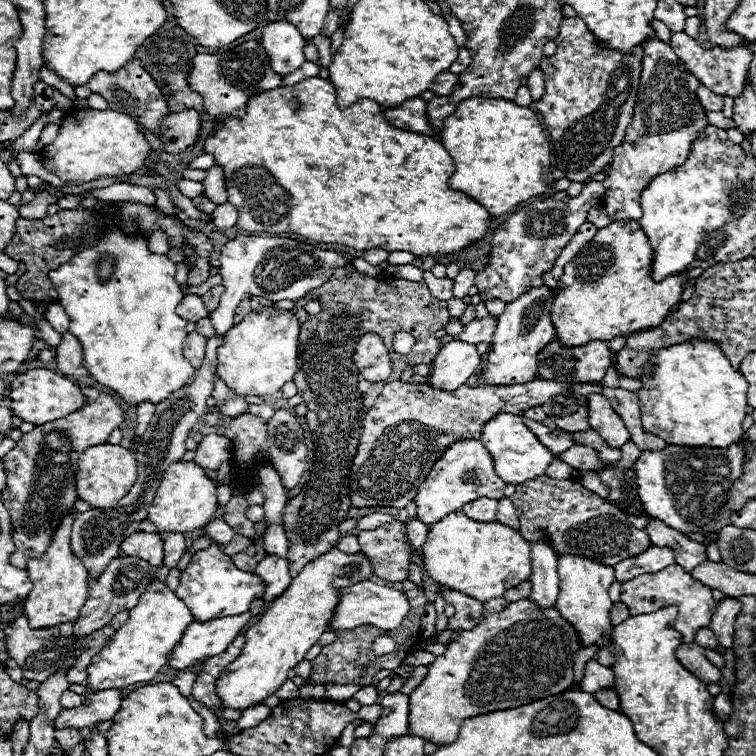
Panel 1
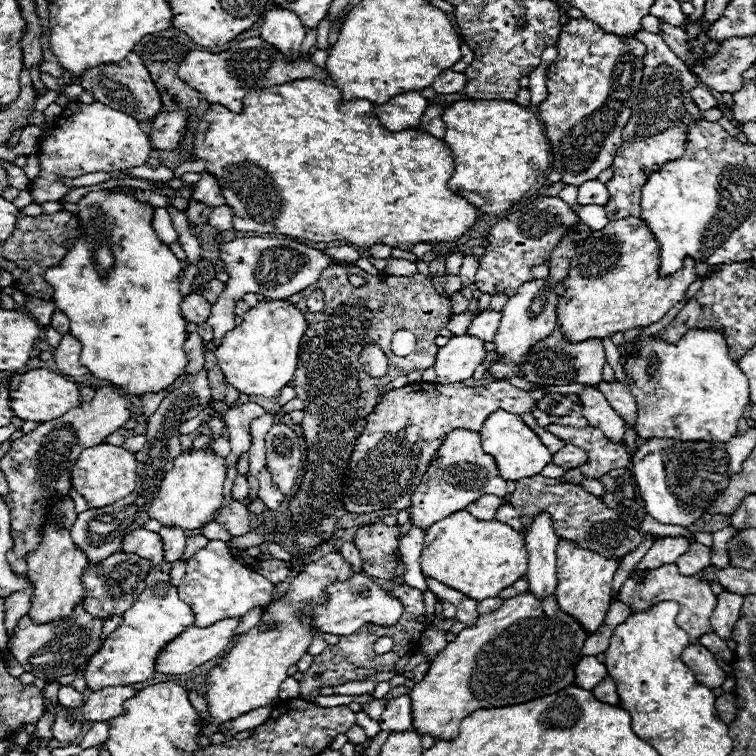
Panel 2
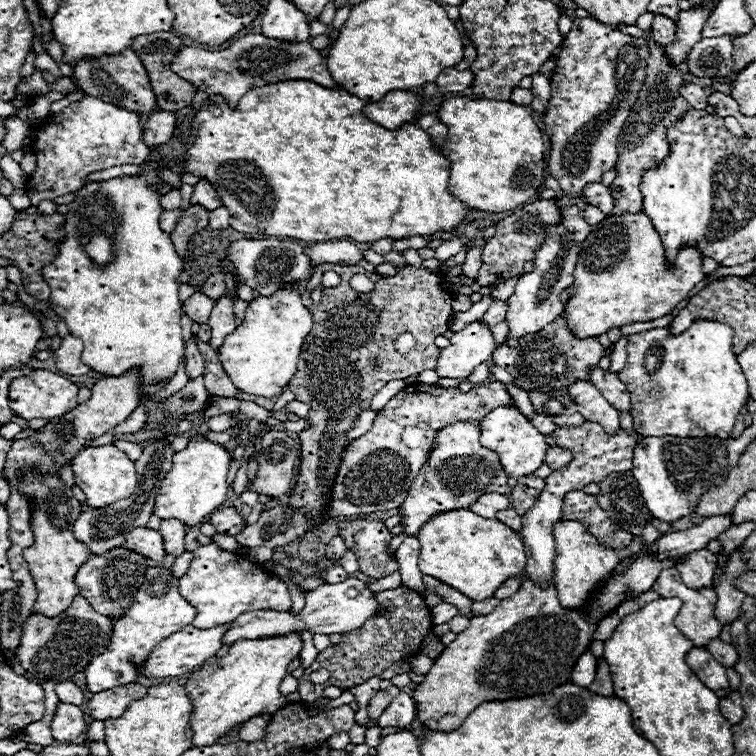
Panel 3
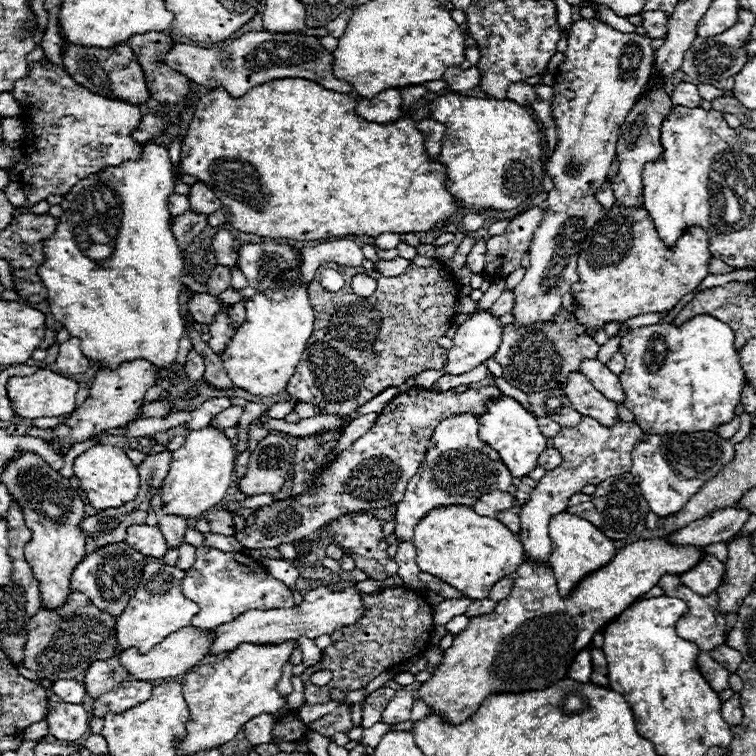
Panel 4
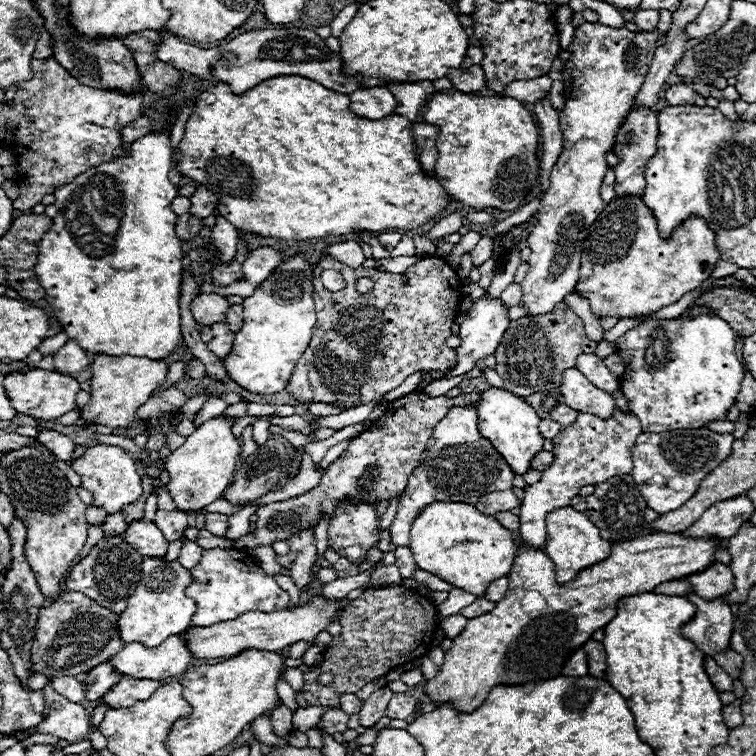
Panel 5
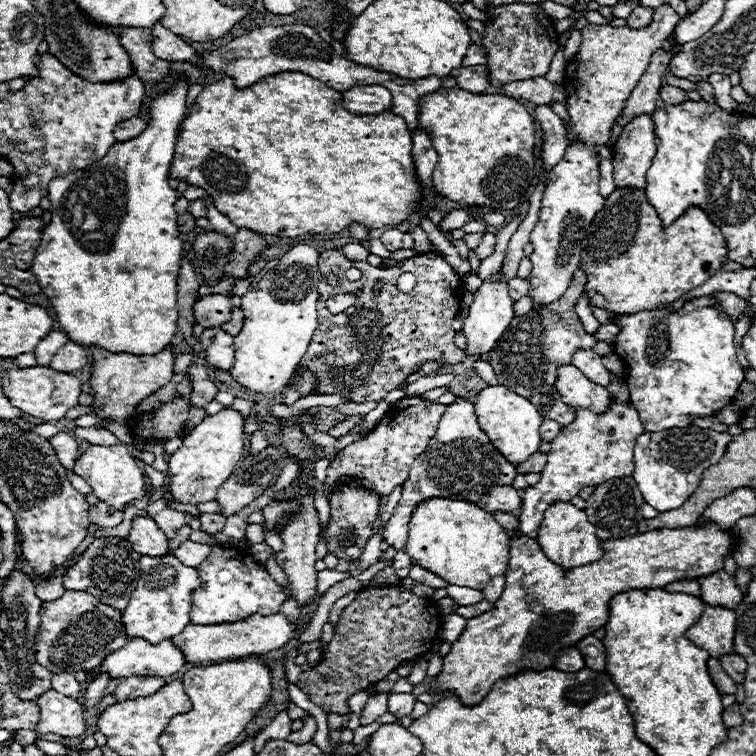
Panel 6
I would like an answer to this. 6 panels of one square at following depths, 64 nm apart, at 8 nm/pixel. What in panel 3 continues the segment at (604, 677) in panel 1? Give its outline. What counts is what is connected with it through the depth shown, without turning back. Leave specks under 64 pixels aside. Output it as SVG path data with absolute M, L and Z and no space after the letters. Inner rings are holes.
M586 652L586 654L582 654L582 658L578 658L578 662L572 670L572 682L588 688L594 682L596 672L598 672L598 660L590 652Z

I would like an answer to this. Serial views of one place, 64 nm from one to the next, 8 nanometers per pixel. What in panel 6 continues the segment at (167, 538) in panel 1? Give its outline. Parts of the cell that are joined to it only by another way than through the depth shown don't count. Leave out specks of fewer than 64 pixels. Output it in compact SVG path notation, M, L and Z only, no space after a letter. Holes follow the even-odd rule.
M164 508L162 512L158 512L154 516L154 522L160 526L160 530L166 534L168 540L176 538L176 532L186 526L186 514L184 512L178 512L178 510L170 510L170 508Z

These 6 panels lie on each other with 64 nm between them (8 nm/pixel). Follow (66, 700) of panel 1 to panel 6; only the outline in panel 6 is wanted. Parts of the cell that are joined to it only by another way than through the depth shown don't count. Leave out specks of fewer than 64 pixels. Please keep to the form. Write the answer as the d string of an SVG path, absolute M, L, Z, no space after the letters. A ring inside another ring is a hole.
M62 672L62 674L54 674L52 676L52 688L58 690L60 694L66 694L74 700L80 700L82 698L82 686L80 682L76 682L76 678L68 672Z

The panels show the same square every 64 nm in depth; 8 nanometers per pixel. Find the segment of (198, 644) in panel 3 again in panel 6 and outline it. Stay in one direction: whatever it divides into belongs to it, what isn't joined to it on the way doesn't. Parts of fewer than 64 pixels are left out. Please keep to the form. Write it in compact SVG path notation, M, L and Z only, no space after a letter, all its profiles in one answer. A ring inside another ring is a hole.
M142 638L128 640L126 646L110 654L100 670L112 678L128 676L172 676L186 664L184 654L172 644L172 640L160 644L148 644Z

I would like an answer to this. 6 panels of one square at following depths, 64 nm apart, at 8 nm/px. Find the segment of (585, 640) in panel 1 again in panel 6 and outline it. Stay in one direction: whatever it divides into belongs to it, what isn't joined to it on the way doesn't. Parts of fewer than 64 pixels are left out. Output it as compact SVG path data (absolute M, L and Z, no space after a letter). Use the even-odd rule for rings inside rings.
M556 502L544 512L542 530L538 530L538 544L542 546L546 556L566 572L578 566L592 564L604 556L602 542L596 536L596 526L588 522L588 516L584 510L576 508L570 502Z

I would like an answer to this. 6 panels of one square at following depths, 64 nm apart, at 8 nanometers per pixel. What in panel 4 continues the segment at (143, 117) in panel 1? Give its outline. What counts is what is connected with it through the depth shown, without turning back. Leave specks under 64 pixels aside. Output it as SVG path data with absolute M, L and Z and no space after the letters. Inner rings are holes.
M62 40L62 44L64 44L64 66L66 66L66 72L74 78L74 82L86 86L88 90L104 98L122 100L128 104L148 104L150 92L146 88L144 72L130 46L122 44L112 50L102 50L102 48L72 46L66 40Z

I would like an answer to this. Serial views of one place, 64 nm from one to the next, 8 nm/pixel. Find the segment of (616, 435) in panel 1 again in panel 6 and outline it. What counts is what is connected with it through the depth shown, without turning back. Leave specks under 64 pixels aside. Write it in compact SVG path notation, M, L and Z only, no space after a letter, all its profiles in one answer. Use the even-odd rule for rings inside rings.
M560 366L556 388L562 396L562 402L574 408L594 410L596 414L604 414L610 406L610 394L604 386L590 382L576 366Z

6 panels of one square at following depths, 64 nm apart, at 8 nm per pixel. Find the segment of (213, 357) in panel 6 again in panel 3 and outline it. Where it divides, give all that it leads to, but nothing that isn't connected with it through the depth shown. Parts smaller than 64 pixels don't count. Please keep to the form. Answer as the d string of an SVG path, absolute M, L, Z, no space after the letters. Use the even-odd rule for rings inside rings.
M222 296L214 302L212 314L210 314L210 328L212 328L212 340L210 346L214 346L218 350L218 346L222 346L226 334L234 332L234 312L232 312L234 300L228 296Z

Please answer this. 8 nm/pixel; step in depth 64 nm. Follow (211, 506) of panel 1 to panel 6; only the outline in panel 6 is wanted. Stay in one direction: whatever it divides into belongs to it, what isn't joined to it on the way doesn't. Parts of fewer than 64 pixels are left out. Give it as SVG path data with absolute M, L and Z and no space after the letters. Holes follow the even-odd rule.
M224 408L214 416L206 416L194 430L182 440L182 446L170 454L168 458L168 484L172 490L172 496L180 504L206 504L216 500L216 492L226 482L236 464L240 462L244 454L244 418L232 410Z

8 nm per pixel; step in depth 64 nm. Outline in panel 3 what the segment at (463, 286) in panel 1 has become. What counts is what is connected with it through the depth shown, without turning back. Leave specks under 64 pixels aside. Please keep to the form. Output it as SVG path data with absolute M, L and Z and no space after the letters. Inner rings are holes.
M472 248L472 250L466 254L466 260L464 260L464 264L462 264L462 276L466 276L466 278L476 278L480 266L482 266L482 248Z

